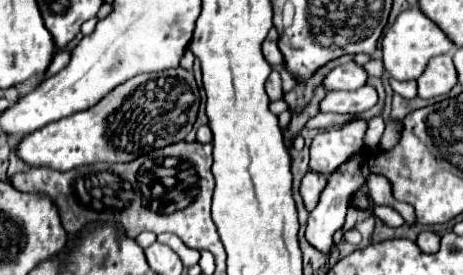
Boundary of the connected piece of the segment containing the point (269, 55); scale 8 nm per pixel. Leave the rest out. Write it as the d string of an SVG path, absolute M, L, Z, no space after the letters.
M271 29L269 35L267 35L267 39L263 41L263 55L265 55L265 61L267 61L271 67L283 63L283 55L281 55L281 51L279 51L279 47L277 47L277 37L279 37L277 31Z

